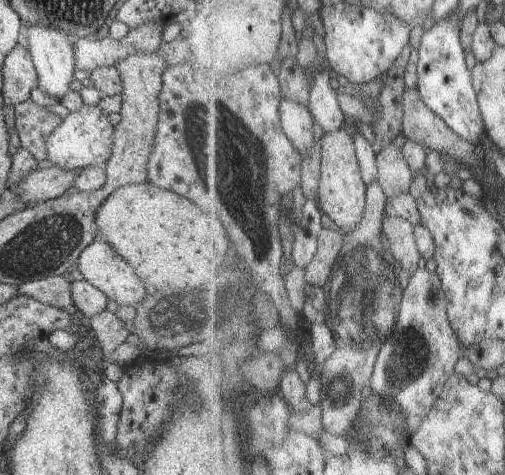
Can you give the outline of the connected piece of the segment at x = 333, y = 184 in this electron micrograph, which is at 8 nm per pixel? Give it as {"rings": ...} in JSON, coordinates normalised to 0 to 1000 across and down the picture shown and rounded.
{"rings":[[[681,269],[638,288],[640,373],[634,427],[648,448],[683,491],[709,482],[729,442],[729,402],[733,389],[721,375],[721,360],[709,324],[705,284]]]}

